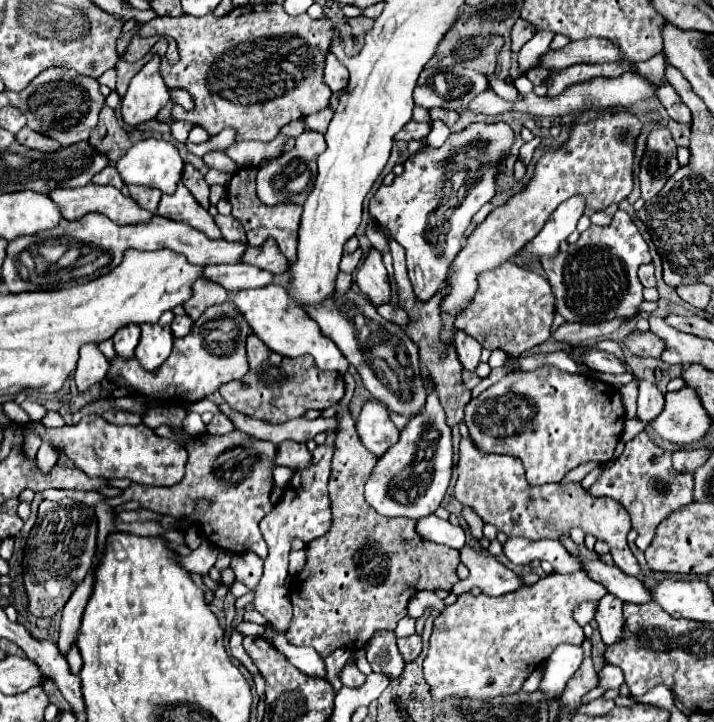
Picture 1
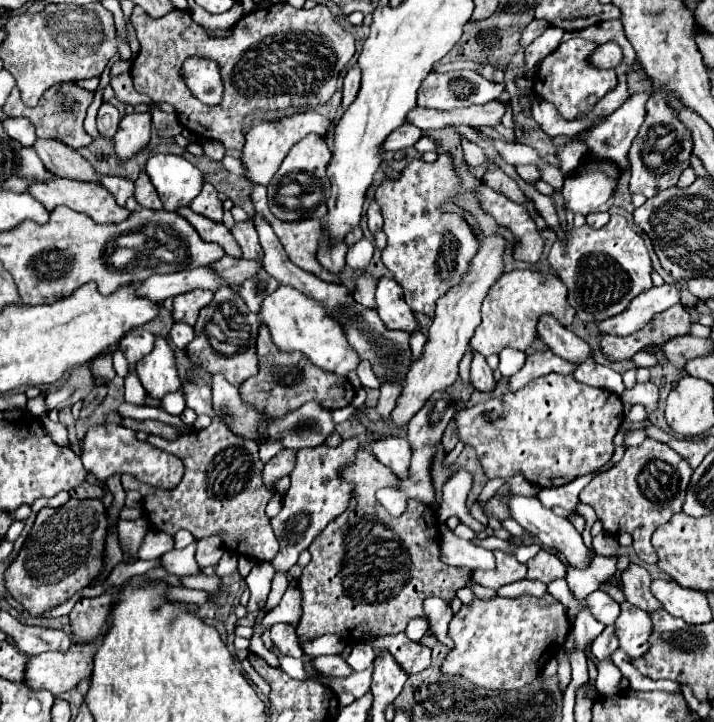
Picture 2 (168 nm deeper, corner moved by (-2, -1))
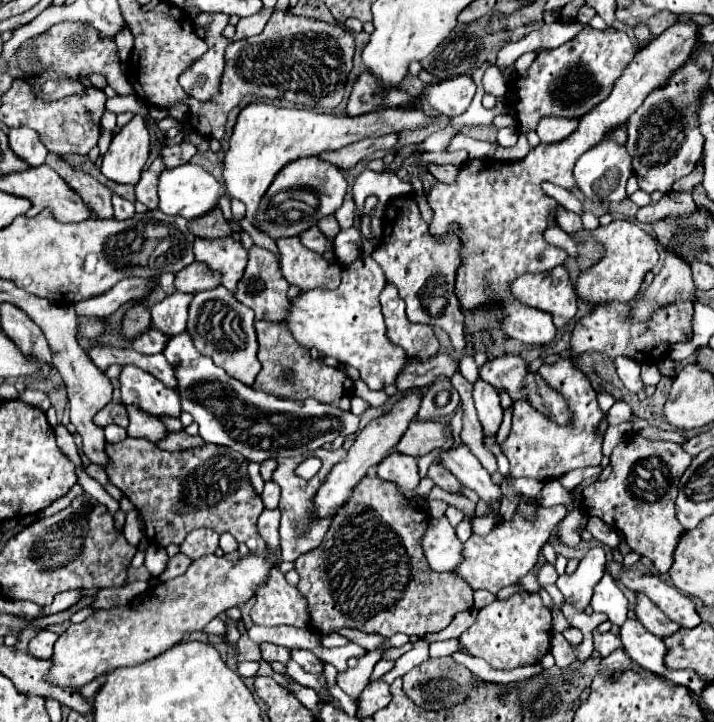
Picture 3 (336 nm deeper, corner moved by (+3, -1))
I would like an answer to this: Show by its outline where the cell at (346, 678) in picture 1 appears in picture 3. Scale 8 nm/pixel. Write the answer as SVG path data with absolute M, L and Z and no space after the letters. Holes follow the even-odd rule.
M292 648L290 654L292 654L292 660L296 660L306 672L322 674L322 664L320 664L320 660L316 658L314 652L310 652L310 650L300 650L300 648Z

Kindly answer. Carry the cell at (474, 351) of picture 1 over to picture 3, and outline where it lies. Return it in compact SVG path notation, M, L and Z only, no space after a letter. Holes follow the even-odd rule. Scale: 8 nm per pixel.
M486 382L474 384L474 404L478 410L478 420L484 428L484 436L494 436L502 424L504 410L500 406L500 396L492 386L486 386Z

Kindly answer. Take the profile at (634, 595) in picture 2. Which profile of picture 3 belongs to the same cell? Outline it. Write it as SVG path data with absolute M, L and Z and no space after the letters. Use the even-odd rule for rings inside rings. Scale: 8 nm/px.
M638 594L636 616L638 616L638 620L644 624L644 628L646 628L648 632L652 632L654 636L658 636L658 638L668 638L668 636L672 636L674 632L678 632L678 628L680 628L676 622L668 620L668 618L664 616L664 612L662 612L656 604L652 604L644 594Z

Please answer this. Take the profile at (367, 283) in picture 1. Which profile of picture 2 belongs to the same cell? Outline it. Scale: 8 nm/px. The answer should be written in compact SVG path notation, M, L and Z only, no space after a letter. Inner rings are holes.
M379 278L375 288L375 304L381 320L395 330L417 330L419 324L411 312L411 308L403 300L403 288L389 278Z

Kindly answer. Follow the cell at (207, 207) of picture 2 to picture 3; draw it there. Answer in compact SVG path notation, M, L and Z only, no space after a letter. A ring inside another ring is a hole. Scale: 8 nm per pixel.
M214 210L214 214L208 214L206 218L198 218L198 222L190 222L188 228L196 238L202 238L202 240L216 240L216 238L232 236L232 228L224 220L220 210Z

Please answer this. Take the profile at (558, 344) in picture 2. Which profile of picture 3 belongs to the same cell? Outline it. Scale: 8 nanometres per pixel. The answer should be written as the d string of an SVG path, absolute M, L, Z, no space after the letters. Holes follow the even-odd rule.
M674 24L668 30L664 30L650 46L642 48L636 52L636 56L632 58L632 62L626 66L626 70L622 72L622 76L618 78L618 82L614 84L614 90L610 92L610 96L606 98L606 102L598 104L590 114L586 114L586 118L580 120L580 126L576 128L576 132L572 132L566 140L554 142L554 144L540 144L538 148L532 148L530 154L522 160L516 162L502 162L502 160L494 160L494 158L480 158L480 160L468 160L466 164L460 166L456 182L454 184L444 184L440 180L436 180L428 192L428 204L432 208L432 220L430 220L430 234L438 240L448 238L450 234L456 234L460 238L460 266L456 270L456 286L454 286L454 294L462 306L462 310L478 310L478 308L486 308L486 306L500 306L504 312L502 318L502 330L508 338L520 340L524 344L532 344L532 346L544 346L550 344L556 336L556 326L552 324L550 314L536 310L536 308L528 308L520 302L514 300L512 292L510 292L510 284L526 274L540 274L540 272L550 272L552 268L560 266L566 262L568 254L566 250L552 246L544 240L544 230L548 228L548 216L552 214L556 218L556 208L560 206L554 198L550 198L548 194L544 194L542 190L542 182L552 182L556 186L562 186L566 190L578 190L576 182L574 182L574 164L576 160L588 152L590 148L594 148L596 144L600 144L604 140L604 136L608 132L612 132L614 128L622 126L630 114L634 114L642 102L646 100L646 96L652 90L662 88L670 76L686 64L686 60L692 54L692 48L698 44L698 26L696 24Z

